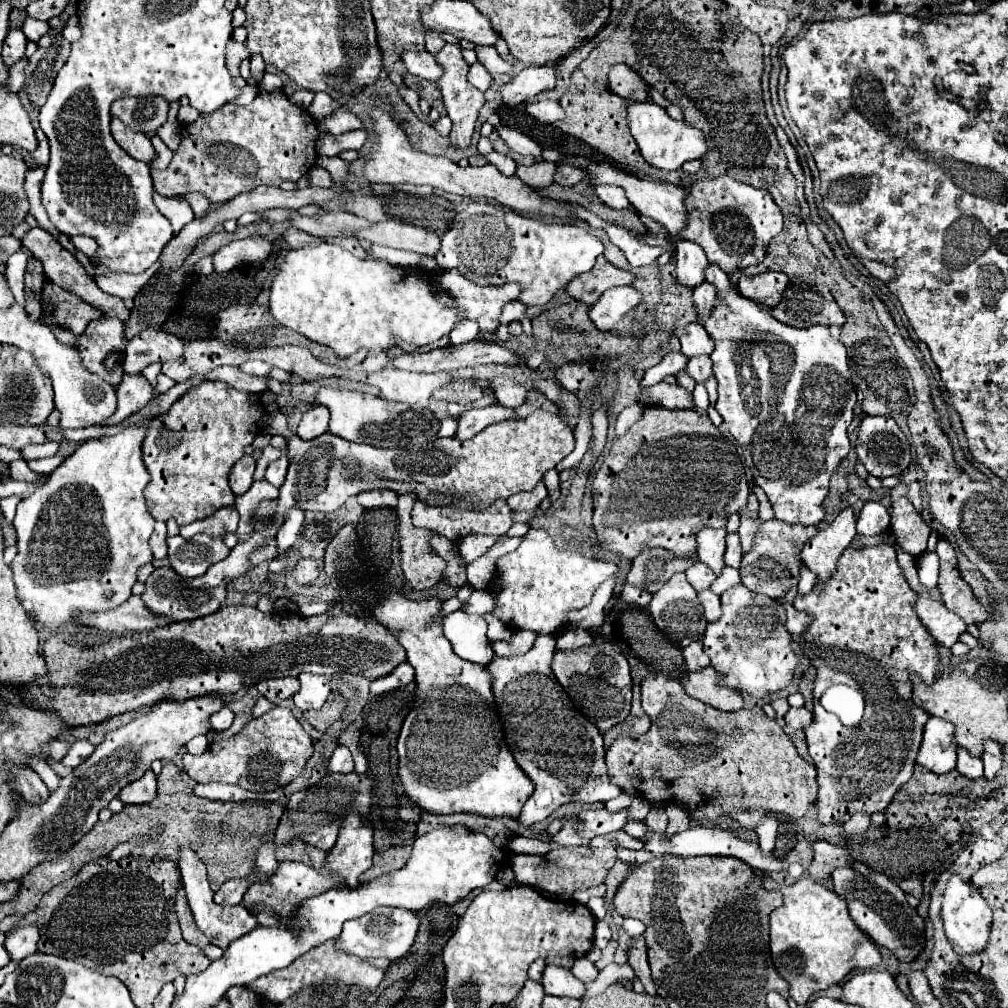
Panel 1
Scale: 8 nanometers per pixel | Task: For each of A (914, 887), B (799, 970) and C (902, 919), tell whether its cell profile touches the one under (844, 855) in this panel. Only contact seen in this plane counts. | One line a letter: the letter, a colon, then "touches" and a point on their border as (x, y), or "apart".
A: apart
B: touches (813, 878)
C: touches (839, 867)

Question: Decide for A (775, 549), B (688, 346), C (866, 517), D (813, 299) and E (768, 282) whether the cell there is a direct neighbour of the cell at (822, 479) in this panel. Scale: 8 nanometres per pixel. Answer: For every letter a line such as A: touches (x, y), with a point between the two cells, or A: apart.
A: touches (795, 523)
B: touches (710, 337)
C: apart
D: touches (795, 326)
E: touches (751, 299)

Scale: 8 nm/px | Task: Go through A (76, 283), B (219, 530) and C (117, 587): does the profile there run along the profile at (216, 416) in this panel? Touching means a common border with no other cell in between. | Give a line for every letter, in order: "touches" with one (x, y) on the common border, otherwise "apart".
A: apart
B: touches (207, 516)
C: touches (147, 472)

